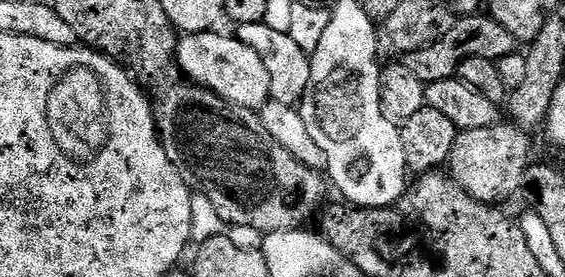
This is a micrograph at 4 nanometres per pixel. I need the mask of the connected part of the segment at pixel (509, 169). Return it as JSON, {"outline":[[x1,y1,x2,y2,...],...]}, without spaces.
{"outline":[[499,122,484,130,459,131,448,161,448,175,472,198,498,206,521,189,524,170,531,163,529,134,514,124]]}

